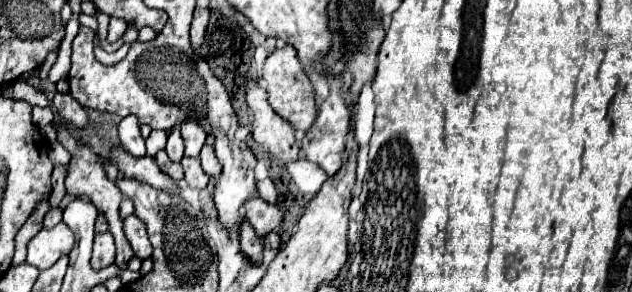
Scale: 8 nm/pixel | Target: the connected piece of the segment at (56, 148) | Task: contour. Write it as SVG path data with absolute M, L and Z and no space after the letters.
M57 141L50 146L48 156L54 164L67 165L71 160L69 151L67 151L67 149L65 149L61 143L57 143Z

